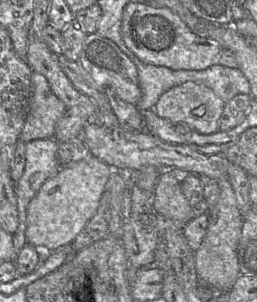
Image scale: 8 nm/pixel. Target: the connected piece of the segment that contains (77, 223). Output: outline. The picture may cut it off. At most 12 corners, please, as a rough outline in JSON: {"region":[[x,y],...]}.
{"region":[[62,167],[27,208],[26,240],[67,249],[94,217],[113,169]]}

